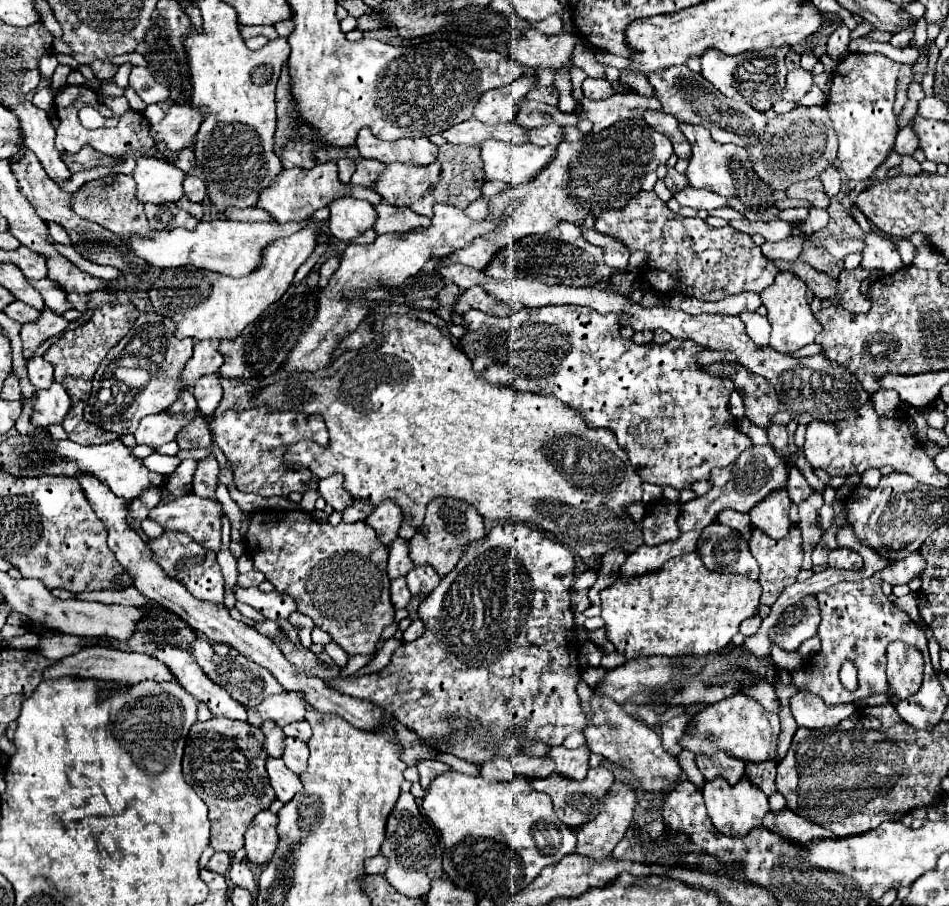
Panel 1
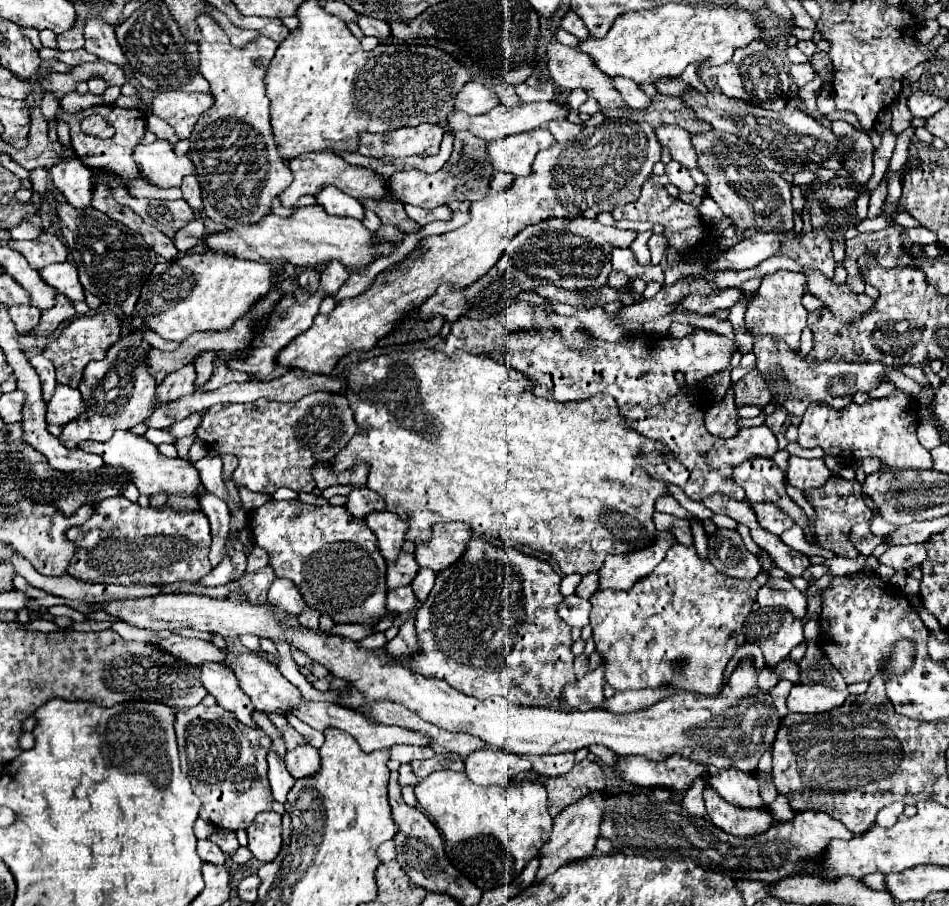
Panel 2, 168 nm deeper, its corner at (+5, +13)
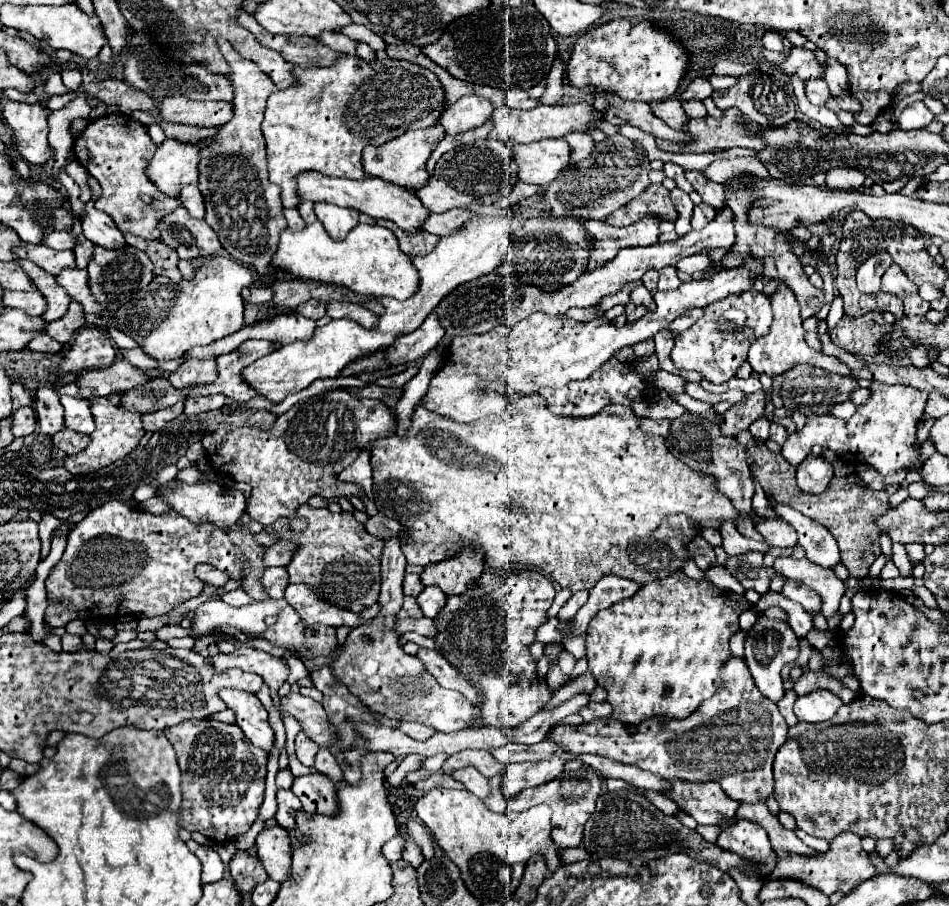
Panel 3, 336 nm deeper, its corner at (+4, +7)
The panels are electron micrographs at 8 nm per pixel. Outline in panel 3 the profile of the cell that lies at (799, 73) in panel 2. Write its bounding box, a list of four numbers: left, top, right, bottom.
[805,78,831,106]

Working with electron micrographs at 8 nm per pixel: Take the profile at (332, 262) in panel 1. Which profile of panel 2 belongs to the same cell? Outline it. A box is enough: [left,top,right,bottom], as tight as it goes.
[320,260,348,296]

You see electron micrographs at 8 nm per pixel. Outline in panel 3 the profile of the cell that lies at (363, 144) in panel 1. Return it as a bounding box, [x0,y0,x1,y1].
[363,126,445,190]

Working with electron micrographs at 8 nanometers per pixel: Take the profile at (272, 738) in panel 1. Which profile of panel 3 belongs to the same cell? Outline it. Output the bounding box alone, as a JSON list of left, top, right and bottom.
[295,732,319,766]

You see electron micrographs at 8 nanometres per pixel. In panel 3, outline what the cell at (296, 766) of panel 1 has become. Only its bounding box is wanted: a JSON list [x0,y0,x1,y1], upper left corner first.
[291,772,337,814]

